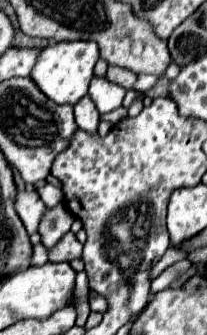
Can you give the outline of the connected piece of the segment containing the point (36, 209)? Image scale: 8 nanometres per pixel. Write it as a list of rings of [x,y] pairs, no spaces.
[[[18,191],[16,195],[16,211],[20,219],[24,221],[24,227],[28,233],[36,233],[40,219],[48,211],[44,201],[40,201],[40,195],[36,191]]]

